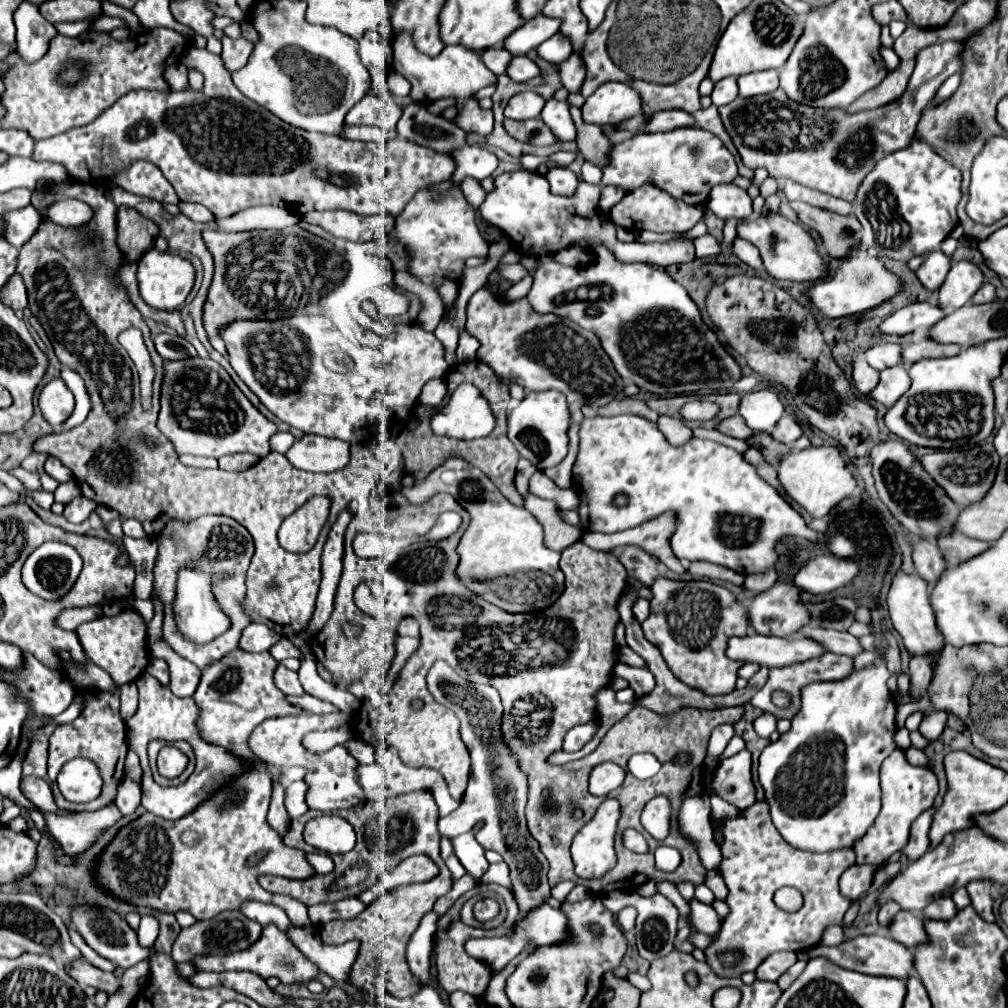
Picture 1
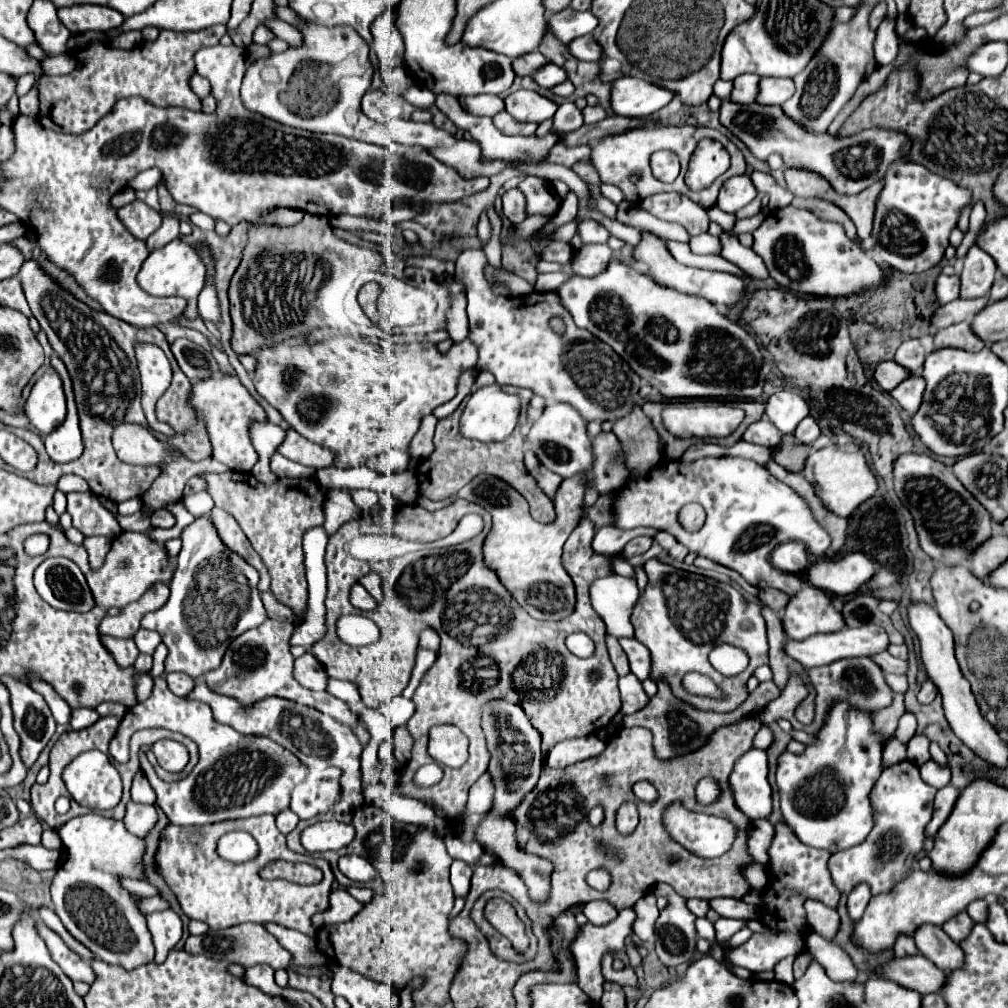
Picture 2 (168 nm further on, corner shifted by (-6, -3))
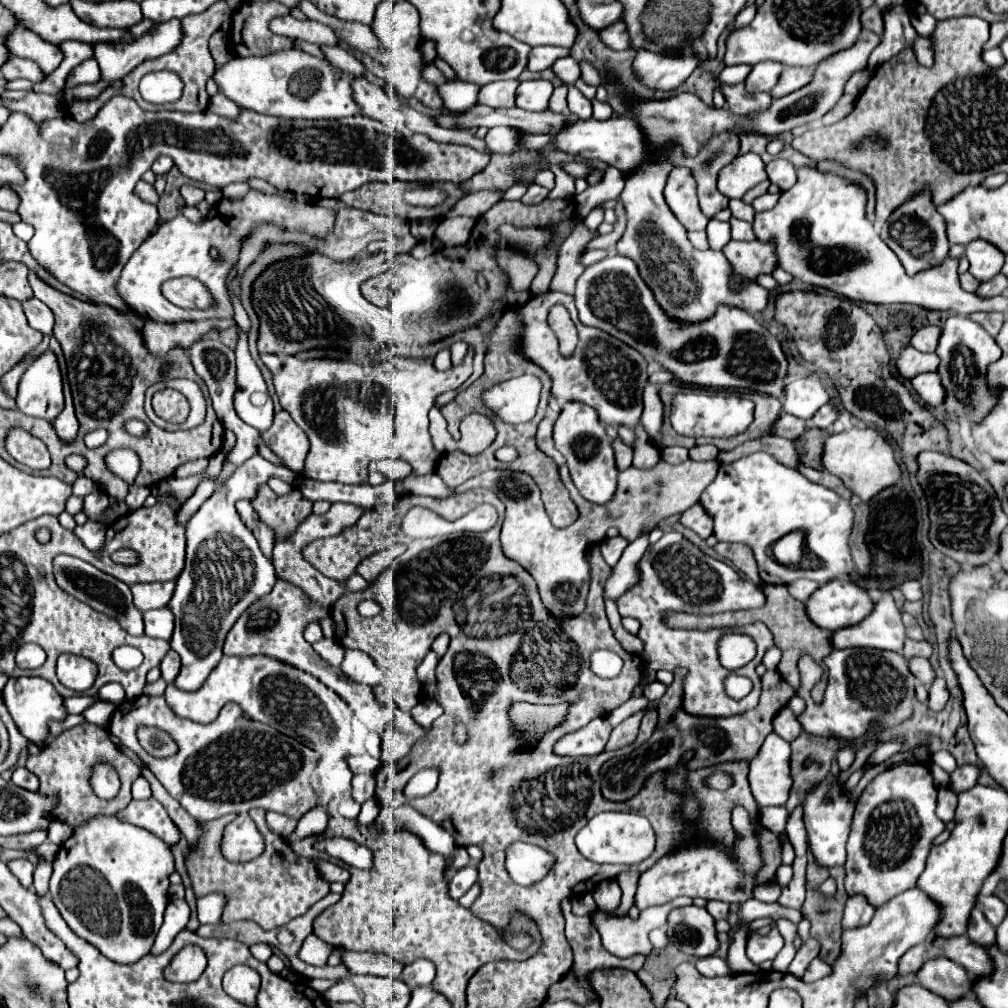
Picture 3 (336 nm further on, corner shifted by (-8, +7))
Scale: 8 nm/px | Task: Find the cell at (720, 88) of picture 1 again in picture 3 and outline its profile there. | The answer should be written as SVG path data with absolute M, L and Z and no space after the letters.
M758 62L746 76L744 86L750 92L770 92L772 86L778 82L782 68L784 66L780 66L780 62Z

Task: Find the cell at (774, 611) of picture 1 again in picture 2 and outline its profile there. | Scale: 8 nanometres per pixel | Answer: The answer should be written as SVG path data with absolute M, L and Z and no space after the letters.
M812 584L790 598L782 622L792 640L806 640L818 632L838 632L846 626L844 616L834 608L830 594Z

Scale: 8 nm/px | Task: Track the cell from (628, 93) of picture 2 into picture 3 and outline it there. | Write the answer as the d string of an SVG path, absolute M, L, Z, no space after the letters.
M640 50L634 58L632 70L642 86L650 90L672 92L694 72L698 64L700 62L694 56L672 58L672 56Z

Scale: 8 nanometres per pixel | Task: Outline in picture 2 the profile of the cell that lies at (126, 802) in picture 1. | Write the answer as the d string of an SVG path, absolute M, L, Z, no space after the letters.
M128 804L126 816L124 816L124 826L128 832L132 832L138 838L146 838L150 834L150 830L156 826L158 822L158 812L154 806L146 806L146 804Z

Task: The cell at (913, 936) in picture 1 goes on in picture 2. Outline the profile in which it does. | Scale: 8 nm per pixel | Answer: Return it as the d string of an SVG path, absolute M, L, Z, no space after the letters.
M924 924L922 928L918 928L918 932L914 932L914 940L920 954L924 954L944 972L954 972L962 968L964 964L962 948L940 926Z

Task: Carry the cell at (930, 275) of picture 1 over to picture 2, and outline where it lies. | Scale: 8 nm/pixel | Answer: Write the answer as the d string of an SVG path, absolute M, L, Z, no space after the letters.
M940 274L938 280L936 280L936 296L938 296L940 304L948 304L952 300L958 300L958 296L960 296L960 278Z

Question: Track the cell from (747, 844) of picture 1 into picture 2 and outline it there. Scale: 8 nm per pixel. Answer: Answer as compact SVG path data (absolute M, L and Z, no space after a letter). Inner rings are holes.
M786 824L776 826L776 836L774 836L768 852L772 858L768 864L770 866L770 886L764 890L760 920L768 926L770 932L754 934L746 944L742 944L730 952L730 960L734 966L742 966L752 972L772 970L774 964L780 962L782 958L796 956L800 952L800 946L804 942L804 928L806 928L806 912L802 906L806 898L816 898L832 908L836 908L836 904L840 900L840 892L838 892L838 888L834 888L834 882L830 880L830 872L826 868L830 852L814 850L814 848L802 844ZM770 914L782 924L770 924Z

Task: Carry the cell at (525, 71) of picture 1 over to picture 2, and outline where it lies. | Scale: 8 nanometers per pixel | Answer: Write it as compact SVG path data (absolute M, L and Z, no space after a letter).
M546 64L542 66L534 76L532 76L542 88L554 88L556 84L562 84L564 80L568 80L568 74L556 66L556 64Z

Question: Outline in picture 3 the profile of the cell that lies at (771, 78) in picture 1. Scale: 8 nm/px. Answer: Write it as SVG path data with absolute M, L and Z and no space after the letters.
M784 66L780 78L778 78L778 84L772 88L772 98L780 98L780 96L786 96L798 88L802 88L804 84L808 84L812 80L812 68L792 68L792 66Z

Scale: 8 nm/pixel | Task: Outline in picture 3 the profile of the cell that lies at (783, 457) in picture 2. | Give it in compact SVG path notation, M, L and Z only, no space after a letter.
M816 430L808 432L808 438L806 438L804 446L802 446L800 462L802 462L804 466L810 466L810 468L816 468L816 470L820 470L820 468L822 468L822 466L820 466L822 444L824 444L824 440L822 440L822 434L820 434L820 432L816 432Z

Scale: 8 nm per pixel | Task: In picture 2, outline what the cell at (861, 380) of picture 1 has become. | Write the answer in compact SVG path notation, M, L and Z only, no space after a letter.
M888 360L888 362L878 364L876 366L876 372L874 372L874 380L886 392L890 392L892 388L896 388L908 376L910 376L910 372L904 366L900 366L898 362L894 362L894 360Z

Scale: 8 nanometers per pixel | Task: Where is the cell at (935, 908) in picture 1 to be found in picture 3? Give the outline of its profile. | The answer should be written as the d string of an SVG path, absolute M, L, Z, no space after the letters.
M974 906L970 912L966 934L968 934L968 938L972 938L972 942L976 942L980 946L988 946L988 944L996 942L996 930L988 924L988 920L984 918L984 914L980 912L978 906Z

